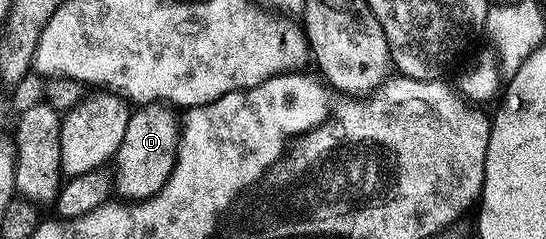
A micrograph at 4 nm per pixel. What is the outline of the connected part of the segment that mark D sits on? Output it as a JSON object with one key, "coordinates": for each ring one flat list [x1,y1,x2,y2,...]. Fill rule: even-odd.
{"coordinates":[[149,102,140,105,130,113,127,132,123,132,123,144,119,144,115,155,115,190,125,200,144,200,157,194,159,188,171,176,177,163,177,143,179,141,179,118,174,111,162,102]]}

